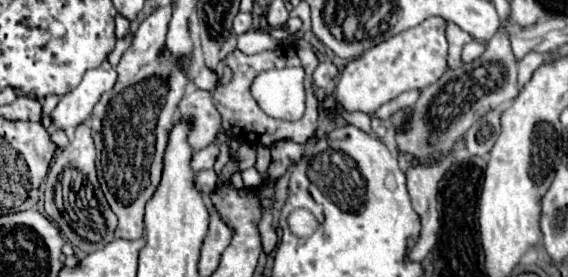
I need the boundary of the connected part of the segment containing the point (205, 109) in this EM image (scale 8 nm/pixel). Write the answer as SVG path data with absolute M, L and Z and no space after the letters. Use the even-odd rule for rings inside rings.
M192 90L180 100L178 108L182 118L192 122L188 142L196 152L216 142L216 136L222 130L222 116L214 106L212 92Z

